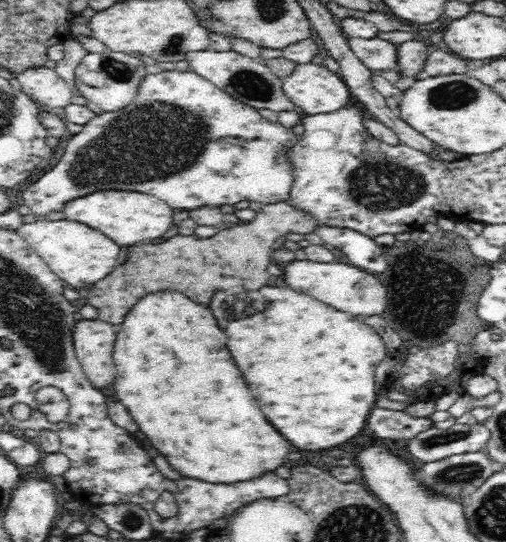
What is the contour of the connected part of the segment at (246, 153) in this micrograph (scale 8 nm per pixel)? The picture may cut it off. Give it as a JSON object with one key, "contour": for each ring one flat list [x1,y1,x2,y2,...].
{"contour":[[189,70,147,74,133,103,117,111,96,112,96,116,82,127,81,133,68,135,67,148,59,163,21,193,23,204,33,215,43,218,49,213,57,213,67,204,99,191,133,191,151,195,167,203,172,210,190,210,197,205,219,207,241,201,261,204,286,202,293,184,295,175,290,151,300,137,291,128,265,119,256,109,233,99]]}

